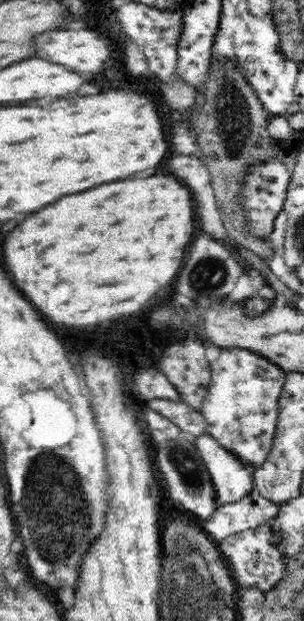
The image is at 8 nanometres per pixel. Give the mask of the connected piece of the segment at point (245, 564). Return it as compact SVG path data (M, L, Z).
M264 523L258 528L227 536L219 543L218 549L222 550L222 554L225 555L238 588L256 587L266 593L286 576L286 553L276 545L278 540L280 540L280 535L274 533L272 525Z

